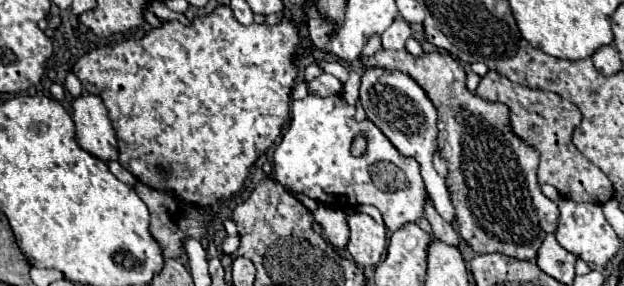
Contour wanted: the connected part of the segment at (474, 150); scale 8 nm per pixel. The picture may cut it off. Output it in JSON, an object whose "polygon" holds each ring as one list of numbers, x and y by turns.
{"polygon":[[378,50,370,58,362,58,364,66,378,66,386,70,400,70,406,72,416,84,426,92,438,112,438,154,448,164,448,190,452,204,456,208,456,224,460,236,468,242,468,246,478,254,500,252,518,260,532,260,536,258,538,244,542,244,542,236,546,232,554,232,558,226,560,210,558,206,546,198,540,190,536,168,538,168,538,150,524,142,520,136,514,134,510,124,510,108,502,102,488,102,476,96,472,90,466,88,466,72,464,66,452,58,448,52,424,52,422,56,412,56,410,52,396,52,396,50]]}

